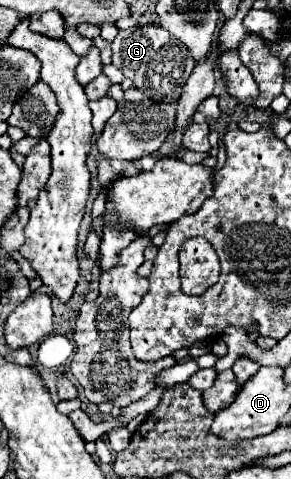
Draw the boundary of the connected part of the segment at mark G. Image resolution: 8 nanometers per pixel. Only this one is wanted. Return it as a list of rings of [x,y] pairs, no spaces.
[[[146,24],[140,28],[120,30],[112,42],[112,64],[124,72],[126,78],[134,82],[134,86],[146,94],[154,102],[168,102],[176,104],[184,82],[188,80],[194,60],[188,54],[188,48],[182,42],[176,42],[164,28],[156,24]]]

